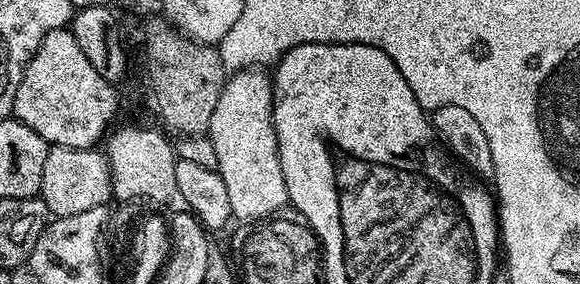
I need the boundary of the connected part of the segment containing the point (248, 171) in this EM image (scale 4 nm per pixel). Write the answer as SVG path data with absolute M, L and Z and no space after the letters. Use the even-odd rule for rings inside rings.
M257 66L243 68L226 79L207 135L215 146L216 172L226 183L231 212L237 220L269 218L289 204L273 125L273 81L268 71Z

